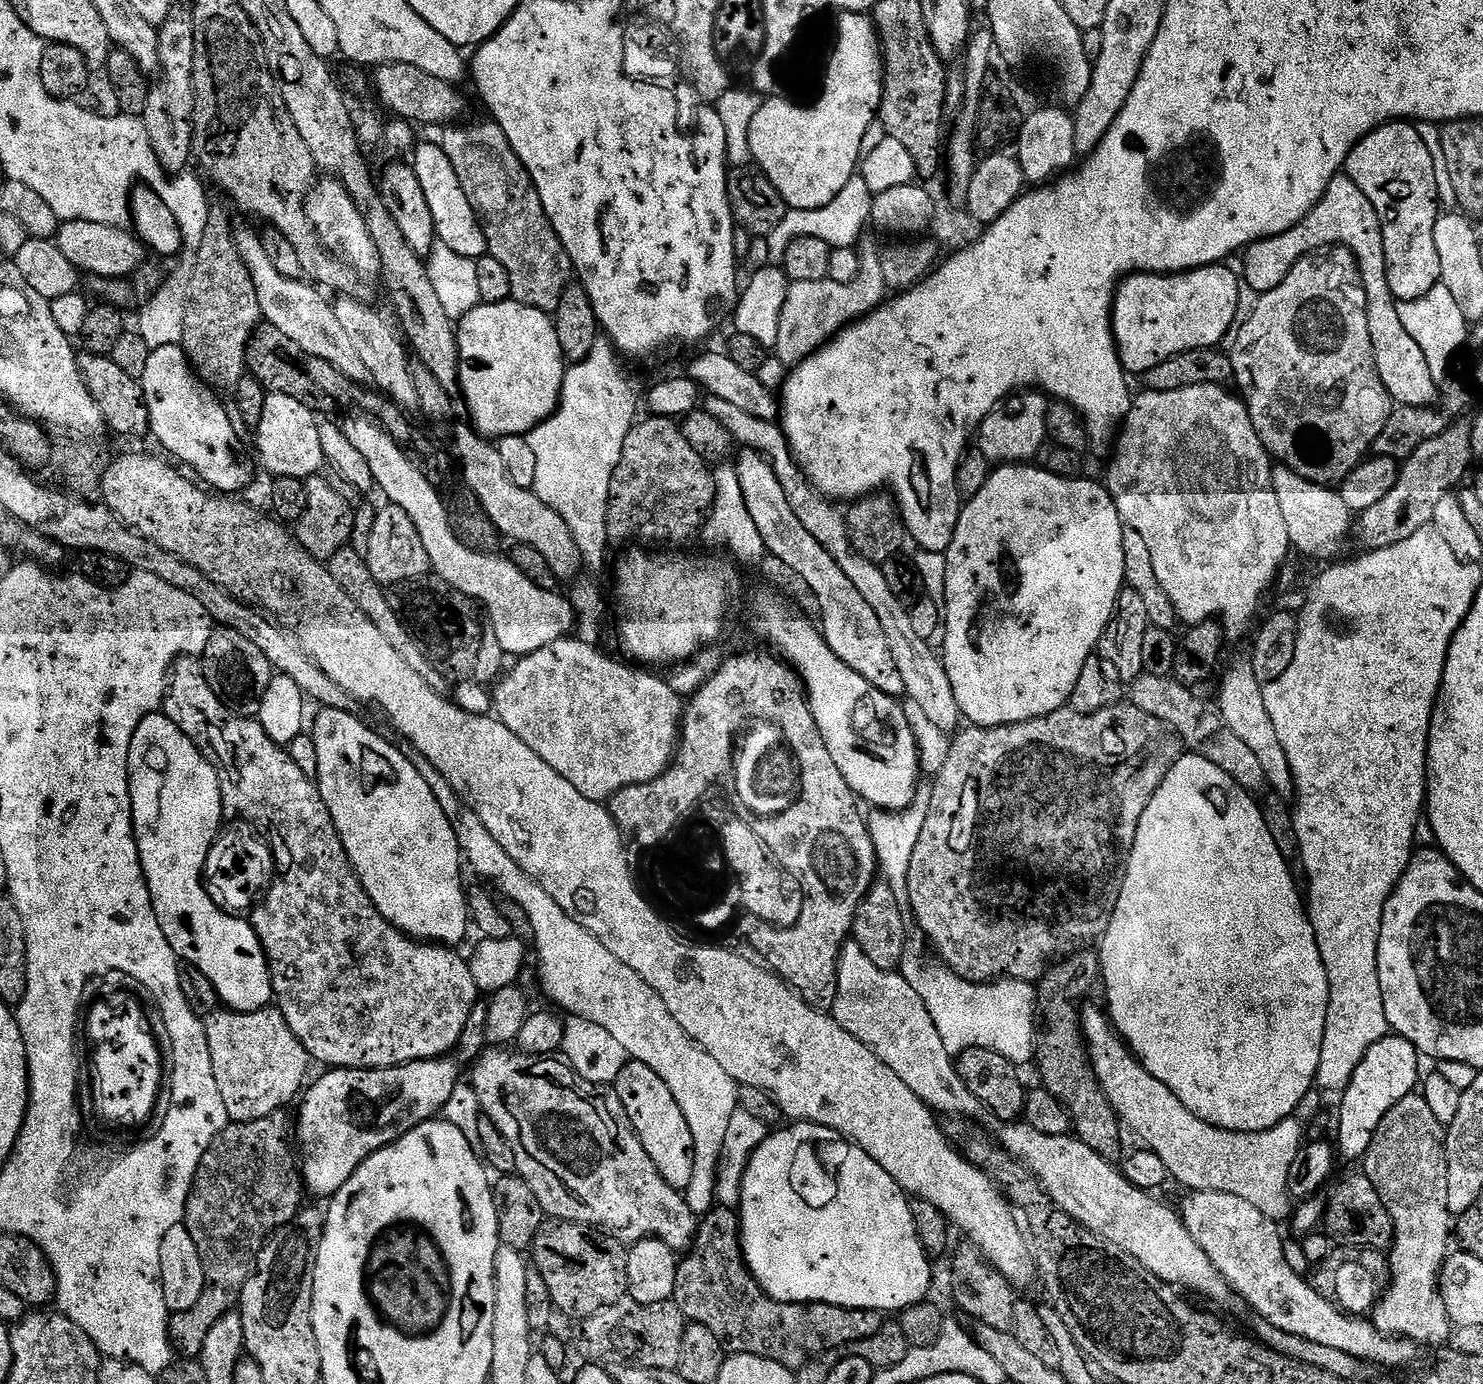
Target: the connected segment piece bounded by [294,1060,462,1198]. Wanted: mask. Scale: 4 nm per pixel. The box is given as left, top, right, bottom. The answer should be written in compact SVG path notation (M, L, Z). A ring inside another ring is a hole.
M416 1060L401 1068L334 1068L325 1071L325 1076L311 1081L312 1089L310 1084L299 1101L300 1120L298 1116L294 1124L294 1136L302 1153L302 1175L311 1195L313 1192L325 1198L335 1196L342 1186L346 1186L362 1161L388 1144L393 1144L419 1124L443 1113L454 1088L461 1084L462 1076L456 1072L432 1072L432 1067L434 1064L431 1060Z

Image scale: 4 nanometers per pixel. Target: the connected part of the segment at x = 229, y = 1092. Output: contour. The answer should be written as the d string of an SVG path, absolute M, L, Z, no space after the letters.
M269 1006L257 1012L217 1010L206 1017L204 1029L214 1062L214 1082L218 1082L229 1121L241 1124L266 1118L266 1114L287 1109L287 1104L301 1095L309 1079L310 1057L279 1008Z

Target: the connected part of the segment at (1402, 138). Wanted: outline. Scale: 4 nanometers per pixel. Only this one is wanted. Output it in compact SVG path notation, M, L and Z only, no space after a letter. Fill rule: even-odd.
M1394 120L1366 134L1350 150L1343 171L1370 198L1384 225L1386 270L1397 301L1430 294L1440 279L1440 258L1434 242L1436 220L1442 215L1440 188L1436 185L1438 160L1412 122Z

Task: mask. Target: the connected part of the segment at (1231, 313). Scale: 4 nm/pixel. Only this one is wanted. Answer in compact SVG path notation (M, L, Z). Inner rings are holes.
M1221 262L1211 264L1205 268L1195 268L1189 272L1173 272L1171 274L1161 274L1158 272L1137 272L1120 281L1116 290L1116 300L1112 303L1112 333L1116 335L1116 348L1120 351L1120 360L1124 363L1124 370L1129 374L1143 374L1148 372L1158 362L1166 362L1166 358L1174 358L1183 352L1198 350L1199 348L1216 348L1221 343L1224 336L1231 329L1238 314L1239 288L1241 277L1236 275L1228 268L1227 263Z

